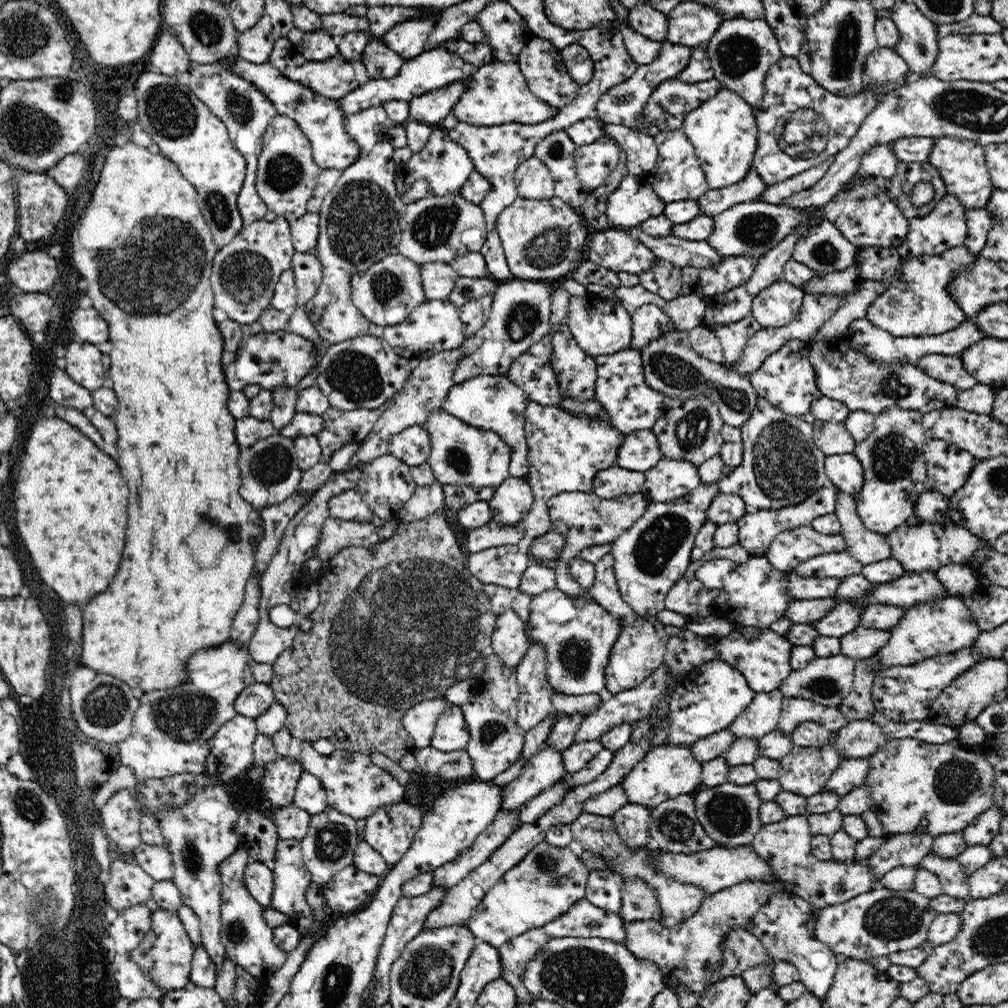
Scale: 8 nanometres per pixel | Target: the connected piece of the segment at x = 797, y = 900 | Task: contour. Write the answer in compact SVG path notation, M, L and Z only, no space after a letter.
M774 892L754 915L749 931L762 941L768 954L775 960L795 964L799 972L799 981L821 1001L832 986L840 959L813 934L816 920L820 916L819 910L796 893Z

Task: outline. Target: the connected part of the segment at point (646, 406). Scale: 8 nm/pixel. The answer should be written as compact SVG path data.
M628 348L610 356L600 355L595 359L597 364L595 399L608 413L611 425L624 436L638 430L651 429L660 418L664 396L646 384L639 349Z

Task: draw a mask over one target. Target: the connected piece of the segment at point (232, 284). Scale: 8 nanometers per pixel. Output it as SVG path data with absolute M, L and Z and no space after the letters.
M281 216L265 217L252 222L213 258L211 287L215 307L240 324L250 324L271 308L275 284L282 271L291 268L295 247L291 240L290 223Z

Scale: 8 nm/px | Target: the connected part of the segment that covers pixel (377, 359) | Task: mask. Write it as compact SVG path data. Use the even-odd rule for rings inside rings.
M368 334L364 337L351 338L338 343L331 343L324 348L325 353L319 360L317 387L326 395L332 407L351 411L356 409L373 409L381 407L388 399L396 396L413 371L414 362L402 358L384 339Z

